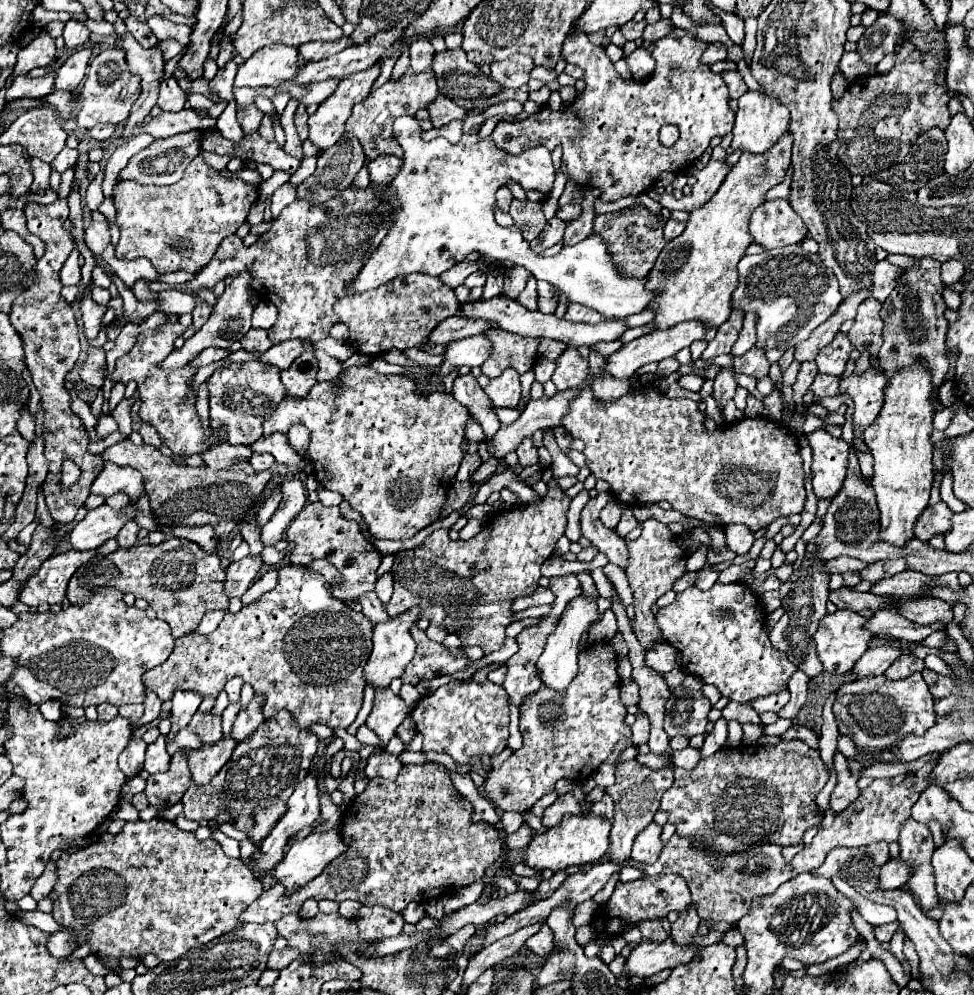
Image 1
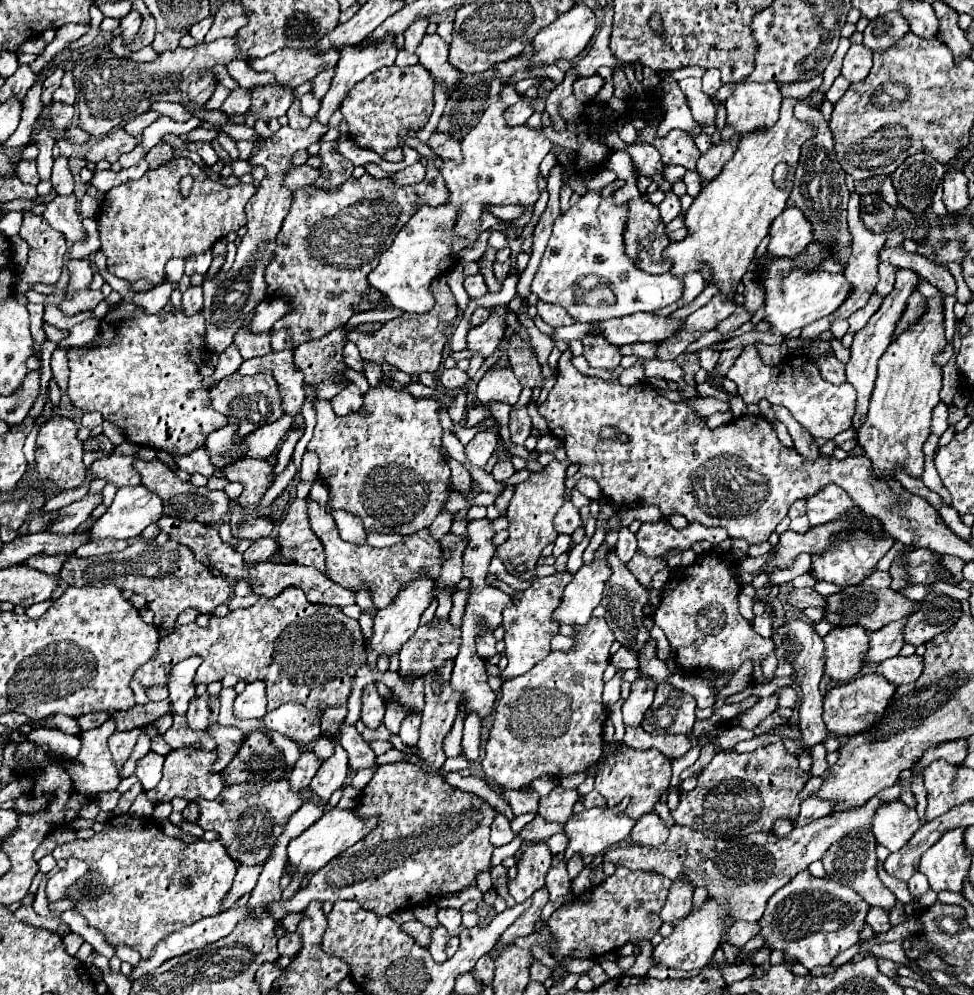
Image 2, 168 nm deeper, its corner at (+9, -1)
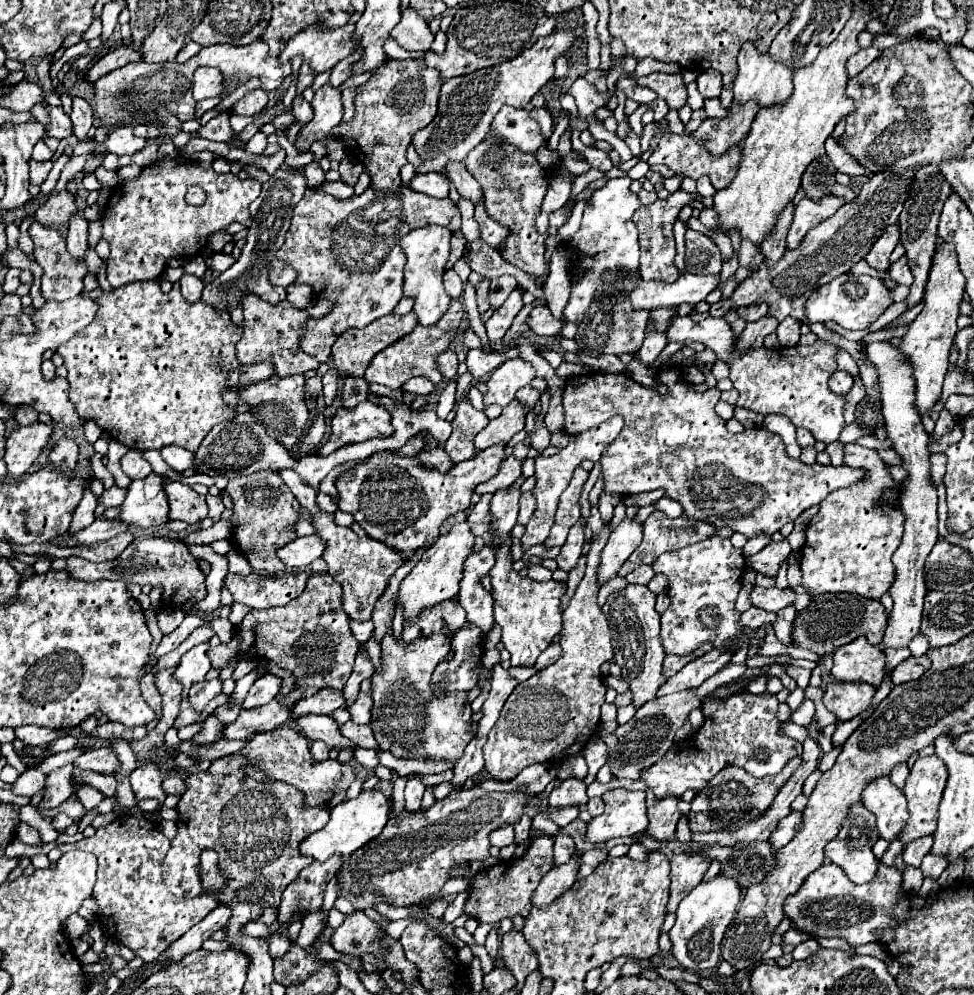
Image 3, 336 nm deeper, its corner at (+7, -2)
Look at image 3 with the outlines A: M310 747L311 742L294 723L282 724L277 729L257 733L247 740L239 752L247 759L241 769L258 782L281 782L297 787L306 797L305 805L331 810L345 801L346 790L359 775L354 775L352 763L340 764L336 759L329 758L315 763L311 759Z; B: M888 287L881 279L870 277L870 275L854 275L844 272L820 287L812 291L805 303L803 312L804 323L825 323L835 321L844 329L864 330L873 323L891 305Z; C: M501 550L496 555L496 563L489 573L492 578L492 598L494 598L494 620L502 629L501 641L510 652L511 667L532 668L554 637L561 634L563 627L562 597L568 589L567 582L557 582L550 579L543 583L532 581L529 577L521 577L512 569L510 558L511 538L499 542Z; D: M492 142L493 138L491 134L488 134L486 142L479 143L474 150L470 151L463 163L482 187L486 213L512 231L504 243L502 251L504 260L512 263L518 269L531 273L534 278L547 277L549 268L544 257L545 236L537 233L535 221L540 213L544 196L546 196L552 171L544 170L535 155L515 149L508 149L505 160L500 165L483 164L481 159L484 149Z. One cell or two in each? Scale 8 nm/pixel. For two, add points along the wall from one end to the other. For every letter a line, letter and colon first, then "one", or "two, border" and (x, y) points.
A: one
B: one
C: one
D: one

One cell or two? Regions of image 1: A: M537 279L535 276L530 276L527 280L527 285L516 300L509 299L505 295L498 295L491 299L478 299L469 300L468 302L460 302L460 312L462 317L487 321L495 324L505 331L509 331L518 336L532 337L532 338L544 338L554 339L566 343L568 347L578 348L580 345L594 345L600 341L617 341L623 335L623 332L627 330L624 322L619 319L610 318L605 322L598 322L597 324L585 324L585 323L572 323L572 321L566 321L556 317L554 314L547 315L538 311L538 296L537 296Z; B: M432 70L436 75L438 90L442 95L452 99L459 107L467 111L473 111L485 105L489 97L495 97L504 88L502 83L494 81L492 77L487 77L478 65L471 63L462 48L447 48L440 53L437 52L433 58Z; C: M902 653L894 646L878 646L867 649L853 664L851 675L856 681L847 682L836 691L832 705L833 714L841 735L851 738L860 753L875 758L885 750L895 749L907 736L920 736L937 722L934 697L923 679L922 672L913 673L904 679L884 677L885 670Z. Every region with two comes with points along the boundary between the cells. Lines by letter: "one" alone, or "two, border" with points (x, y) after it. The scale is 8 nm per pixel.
A: two, border (516, 299), (527, 309), (537, 311)
B: one
C: two, border (883, 675), (864, 676), (856, 680)

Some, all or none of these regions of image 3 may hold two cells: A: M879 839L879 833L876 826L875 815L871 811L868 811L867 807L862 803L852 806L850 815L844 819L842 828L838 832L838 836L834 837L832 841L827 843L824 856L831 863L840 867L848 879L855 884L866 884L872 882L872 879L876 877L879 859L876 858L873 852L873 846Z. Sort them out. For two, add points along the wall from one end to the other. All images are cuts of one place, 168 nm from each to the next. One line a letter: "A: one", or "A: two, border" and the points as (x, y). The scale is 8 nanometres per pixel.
A: one

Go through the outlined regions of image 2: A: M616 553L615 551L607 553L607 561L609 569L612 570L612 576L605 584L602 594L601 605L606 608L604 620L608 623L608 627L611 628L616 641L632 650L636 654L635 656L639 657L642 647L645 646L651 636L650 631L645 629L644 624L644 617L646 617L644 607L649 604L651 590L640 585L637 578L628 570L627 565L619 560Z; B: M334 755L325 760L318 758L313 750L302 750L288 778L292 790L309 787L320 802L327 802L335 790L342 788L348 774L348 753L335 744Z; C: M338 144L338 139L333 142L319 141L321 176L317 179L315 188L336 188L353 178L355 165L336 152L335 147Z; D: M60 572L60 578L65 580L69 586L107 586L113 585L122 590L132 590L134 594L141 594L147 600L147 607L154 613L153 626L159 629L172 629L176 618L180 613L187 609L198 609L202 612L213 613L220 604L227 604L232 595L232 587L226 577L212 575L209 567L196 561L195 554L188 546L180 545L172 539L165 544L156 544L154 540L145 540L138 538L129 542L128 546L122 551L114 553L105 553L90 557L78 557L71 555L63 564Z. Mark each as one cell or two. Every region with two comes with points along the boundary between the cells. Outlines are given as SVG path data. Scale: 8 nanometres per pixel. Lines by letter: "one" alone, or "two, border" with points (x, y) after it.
A: one
B: two, border (325, 761), (308, 782), (309, 786)
C: one
D: one

